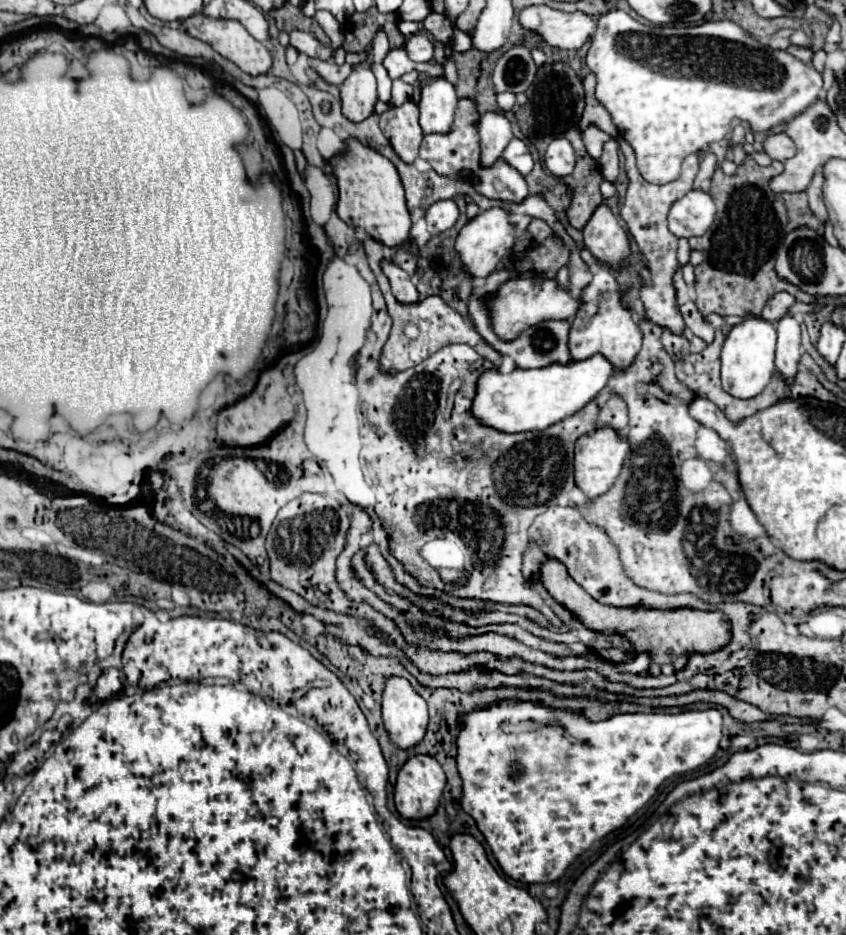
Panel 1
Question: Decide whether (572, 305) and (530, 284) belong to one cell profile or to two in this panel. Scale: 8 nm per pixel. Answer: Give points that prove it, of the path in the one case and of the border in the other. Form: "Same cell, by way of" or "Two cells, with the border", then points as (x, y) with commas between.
Same cell, by way of (529, 299)

